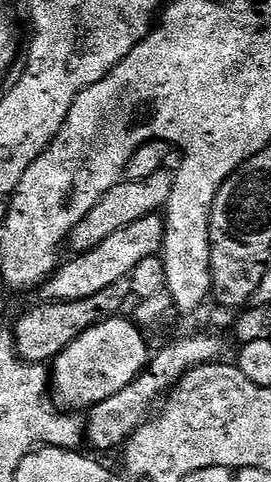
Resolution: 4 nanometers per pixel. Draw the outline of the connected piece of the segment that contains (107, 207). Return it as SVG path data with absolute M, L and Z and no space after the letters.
M171 170L159 171L149 178L142 178L141 181L128 178L120 180L117 186L113 186L113 190L109 190L99 199L97 206L93 206L89 214L85 214L85 218L81 218L81 222L77 222L69 237L69 248L72 248L72 253L78 254L101 246L101 242L117 234L117 230L125 230L125 226L133 226L133 222L146 216L156 215L160 210L166 209L171 203L174 189L175 172Z

